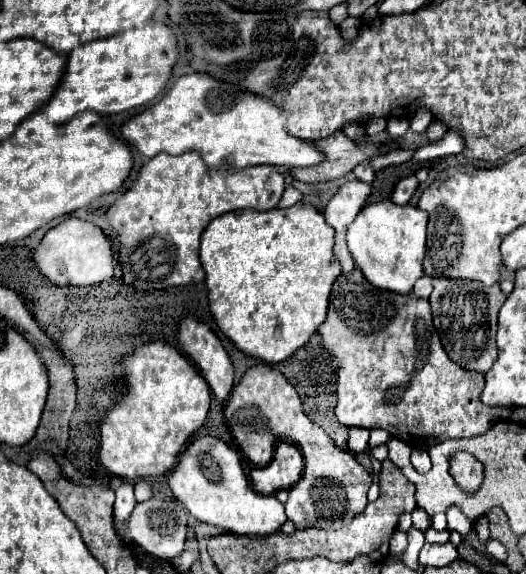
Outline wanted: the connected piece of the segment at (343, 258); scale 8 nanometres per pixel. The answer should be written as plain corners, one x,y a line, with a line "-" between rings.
350,180
340,186
336,196
328,202
324,208
326,222
336,230
336,244
334,244
334,254
342,264
342,272
352,272
354,260
346,248
346,228
348,224
358,216
362,206
366,204
366,198
370,196
372,186
360,180

